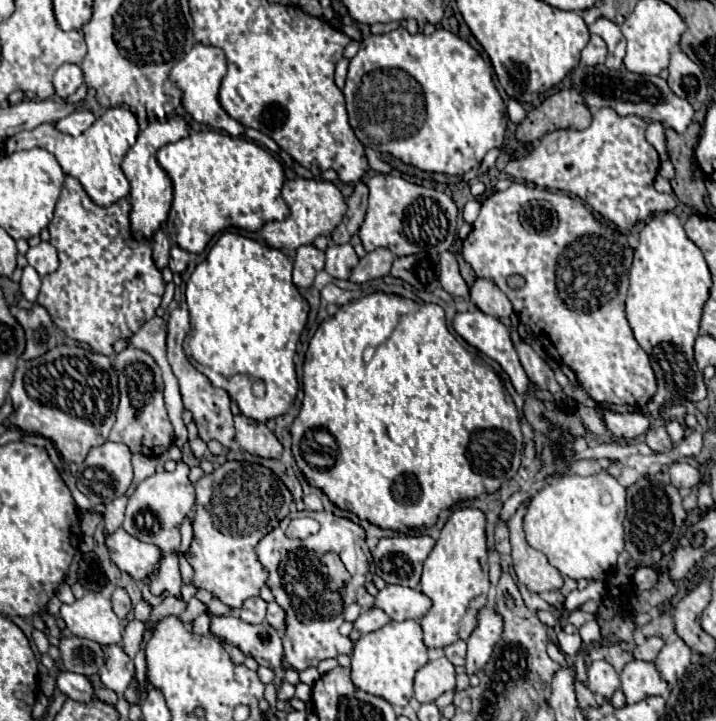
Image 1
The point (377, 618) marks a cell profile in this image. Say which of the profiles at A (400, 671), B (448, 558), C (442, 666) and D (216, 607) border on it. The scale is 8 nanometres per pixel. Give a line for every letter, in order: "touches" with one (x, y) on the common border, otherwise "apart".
A: touches (375, 630)
B: apart
C: apart
D: apart

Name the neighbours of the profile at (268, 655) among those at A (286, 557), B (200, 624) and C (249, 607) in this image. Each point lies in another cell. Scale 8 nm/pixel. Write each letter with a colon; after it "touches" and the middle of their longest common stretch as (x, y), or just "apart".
A: touches (283, 649)
B: touches (209, 623)
C: touches (248, 622)

